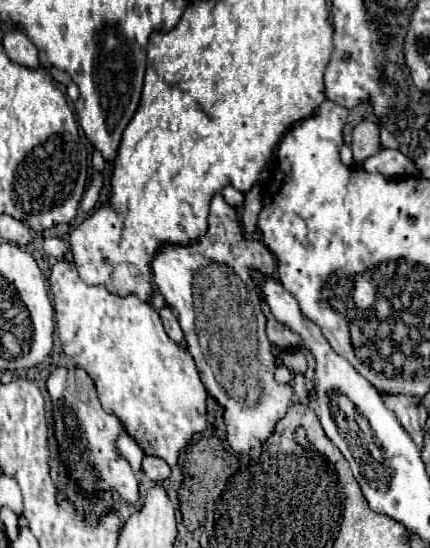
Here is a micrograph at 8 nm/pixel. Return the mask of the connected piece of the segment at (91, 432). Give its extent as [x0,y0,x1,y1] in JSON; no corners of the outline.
[47,367,139,505]

